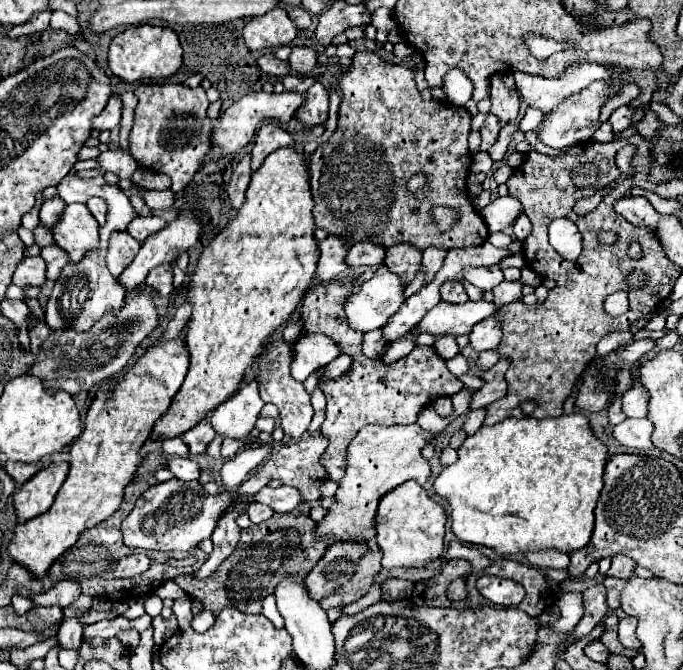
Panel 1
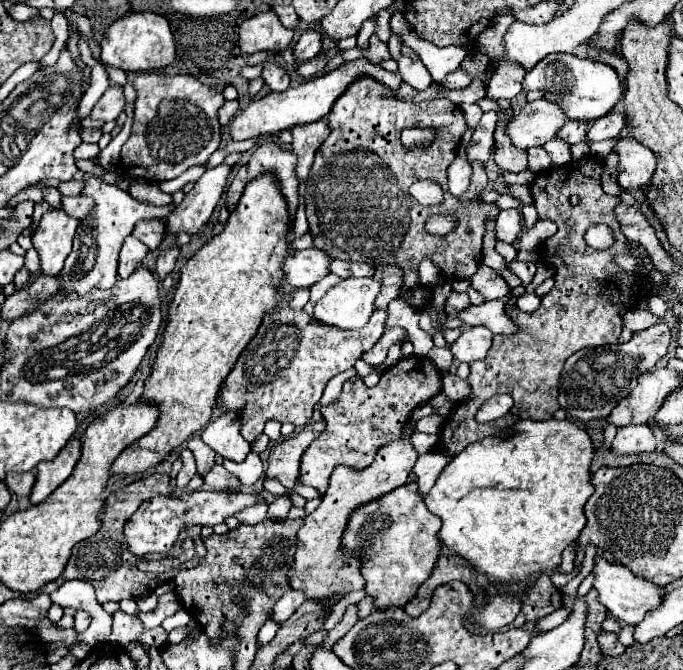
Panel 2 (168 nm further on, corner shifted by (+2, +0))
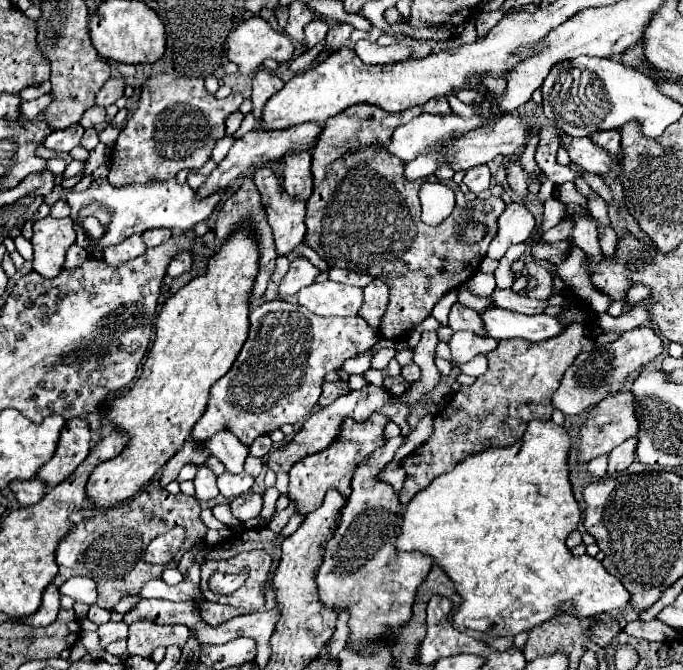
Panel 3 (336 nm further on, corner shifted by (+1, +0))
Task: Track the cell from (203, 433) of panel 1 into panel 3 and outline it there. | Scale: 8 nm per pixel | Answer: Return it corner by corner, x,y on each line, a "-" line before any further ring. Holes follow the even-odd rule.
199,465
199,471
197,471
197,477
193,479
193,483
195,483
195,499
197,501
209,501
219,495
219,489
215,485
215,475
205,465

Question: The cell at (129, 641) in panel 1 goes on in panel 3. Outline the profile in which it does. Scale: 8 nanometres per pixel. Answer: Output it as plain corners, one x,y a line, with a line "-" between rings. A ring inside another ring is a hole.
71,577
59,589
61,589
63,595
69,595
75,601
83,601
83,603
89,603
89,605
95,603
95,599
97,599
95,581
89,579
89,577

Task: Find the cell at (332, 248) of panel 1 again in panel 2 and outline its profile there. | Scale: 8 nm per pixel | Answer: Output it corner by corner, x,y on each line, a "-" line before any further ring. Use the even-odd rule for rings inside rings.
316,247
298,251
292,259
288,259
284,263
286,283
290,283
294,287
308,289
330,273
328,271
330,261
332,259
322,249
316,249

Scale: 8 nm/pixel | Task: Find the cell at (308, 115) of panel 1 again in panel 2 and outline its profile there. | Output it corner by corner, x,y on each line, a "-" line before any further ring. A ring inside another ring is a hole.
326,119
296,125
292,129
292,137
294,137
292,151
298,155
298,167
296,167
298,179
304,179
304,181
308,179
308,171
312,167
314,153
328,135
330,135
330,127
328,127

